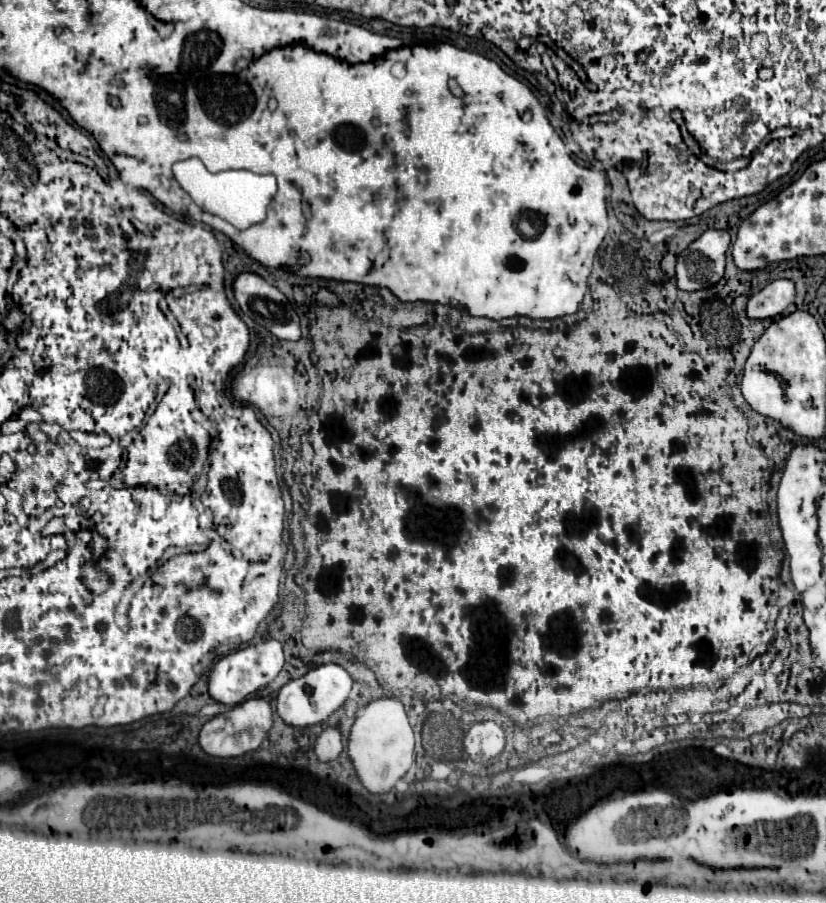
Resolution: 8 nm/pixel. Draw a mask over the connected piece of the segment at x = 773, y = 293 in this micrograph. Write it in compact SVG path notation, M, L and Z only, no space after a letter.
M777 279L755 293L747 303L751 319L767 319L783 313L795 299L795 285L789 279Z

